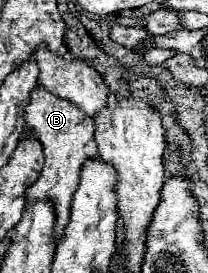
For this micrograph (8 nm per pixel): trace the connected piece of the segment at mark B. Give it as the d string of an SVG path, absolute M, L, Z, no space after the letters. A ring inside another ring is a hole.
M38 83L30 93L30 103L26 105L26 129L30 131L32 137L36 137L42 143L46 157L38 181L32 183L30 189L26 191L26 201L32 203L44 197L54 201L56 205L54 237L58 243L64 233L64 225L68 223L70 203L78 187L78 173L82 169L82 161L86 161L92 155L98 155L98 145L94 141L94 119L82 113L82 109L78 109L72 101L52 95Z

